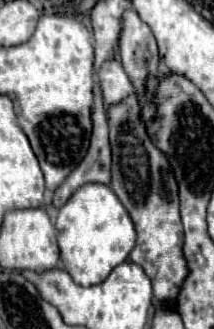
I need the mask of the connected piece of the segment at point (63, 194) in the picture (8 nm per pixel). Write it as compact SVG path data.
M100 84L94 86L94 104L92 104L92 138L90 148L76 170L64 180L64 184L54 192L54 208L62 208L66 200L76 192L80 186L88 182L110 184L110 140L108 140L108 114L102 104Z

